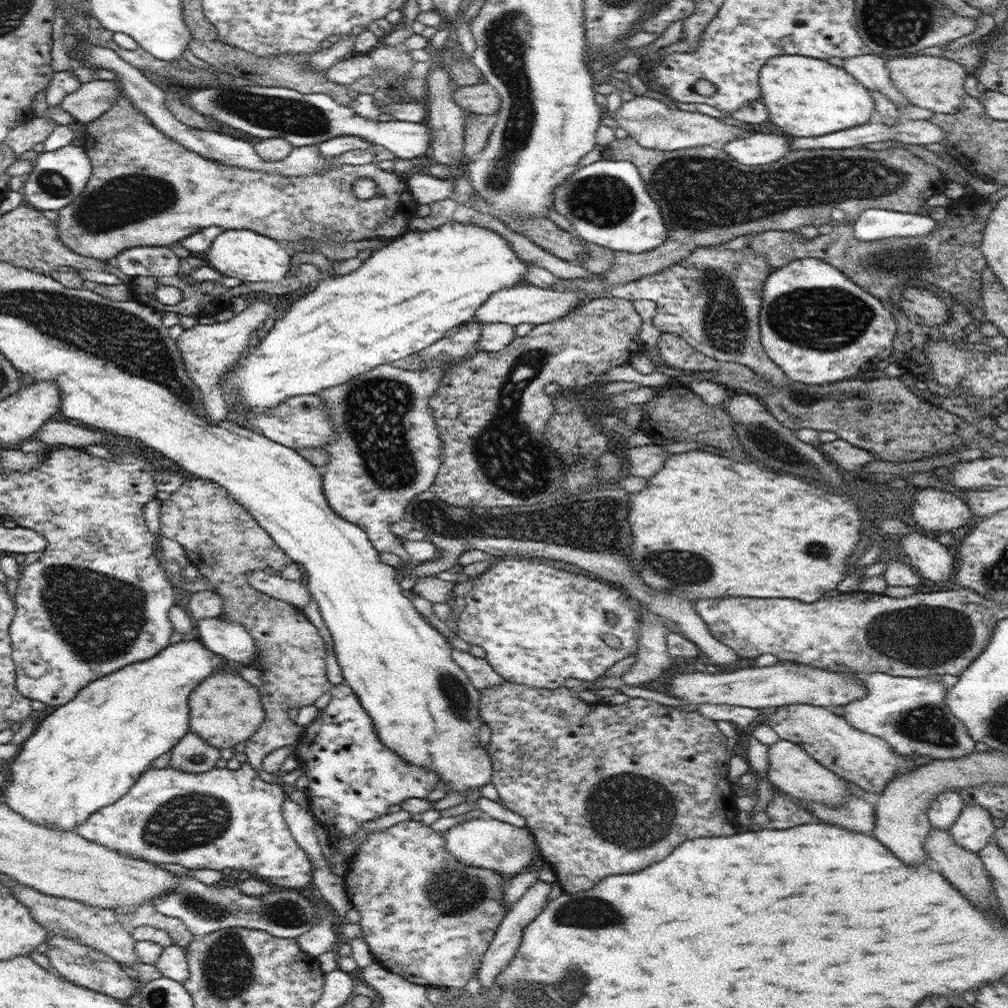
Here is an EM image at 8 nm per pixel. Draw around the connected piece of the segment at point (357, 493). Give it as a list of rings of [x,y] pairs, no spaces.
[[[384,363],[360,376],[354,376],[344,384],[316,394],[328,405],[330,419],[332,425],[336,426],[334,431],[338,436],[338,442],[332,440],[332,444],[326,446],[330,456],[328,464],[322,469],[324,496],[330,508],[344,520],[364,529],[376,551],[398,555],[401,562],[408,563],[411,557],[401,545],[400,538],[392,532],[392,525],[404,518],[404,509],[416,495],[430,490],[442,463],[442,440],[436,430],[432,410],[428,408],[428,399],[440,386],[442,376],[444,372],[440,367],[412,372]]]

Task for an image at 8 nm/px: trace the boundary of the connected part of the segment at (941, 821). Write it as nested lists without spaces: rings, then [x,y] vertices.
[[[950,790],[934,797],[930,809],[927,810],[927,817],[934,828],[949,830],[964,808],[965,804],[960,794]]]

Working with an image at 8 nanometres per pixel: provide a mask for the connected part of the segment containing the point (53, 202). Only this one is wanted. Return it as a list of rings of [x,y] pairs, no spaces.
[[[70,144],[55,151],[44,151],[36,159],[24,182],[21,191],[23,200],[40,211],[60,210],[84,191],[92,171],[91,160],[83,146]]]

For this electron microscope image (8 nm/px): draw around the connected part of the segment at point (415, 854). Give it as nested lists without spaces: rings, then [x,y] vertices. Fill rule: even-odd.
[[[412,819],[366,834],[348,863],[346,894],[360,912],[362,937],[375,960],[414,984],[443,989],[465,987],[472,973],[479,971],[482,957],[508,913],[501,873],[462,864],[448,852],[442,834]]]

